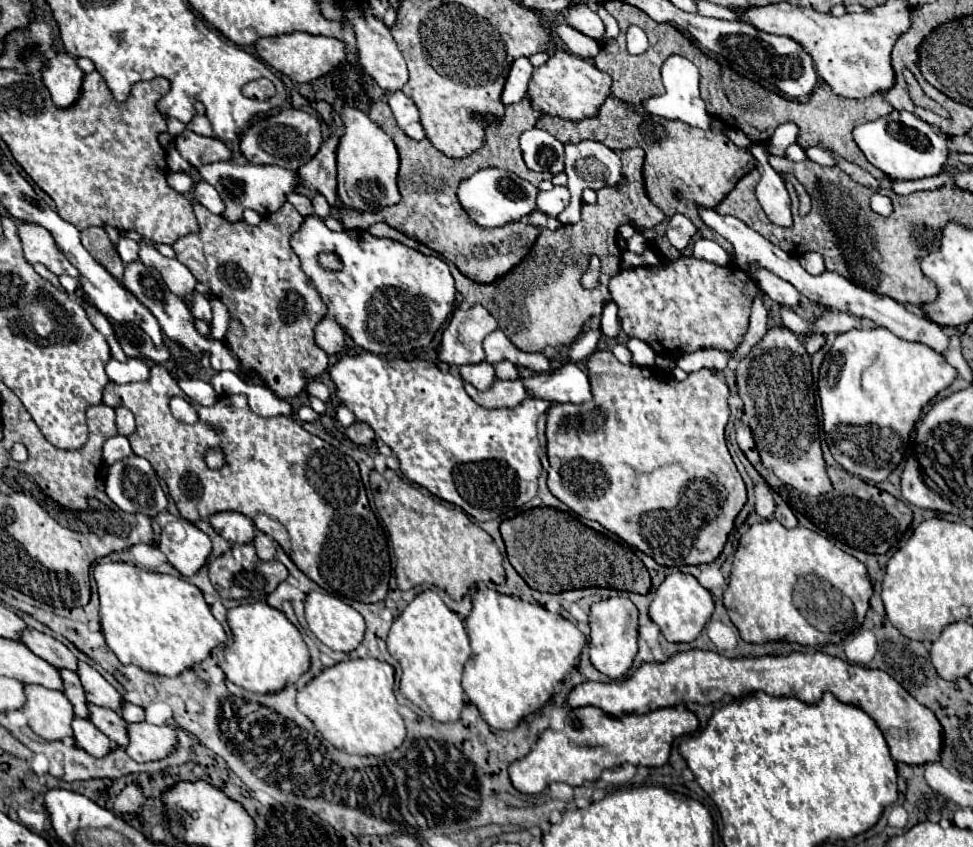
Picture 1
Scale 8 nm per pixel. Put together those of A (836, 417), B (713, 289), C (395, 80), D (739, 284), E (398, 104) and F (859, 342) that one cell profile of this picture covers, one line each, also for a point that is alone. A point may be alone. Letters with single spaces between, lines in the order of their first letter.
A F
B D
C
E

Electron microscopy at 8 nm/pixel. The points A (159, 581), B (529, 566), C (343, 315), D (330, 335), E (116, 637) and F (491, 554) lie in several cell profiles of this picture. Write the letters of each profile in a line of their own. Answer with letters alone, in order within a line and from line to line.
A E
B
C
D
F

